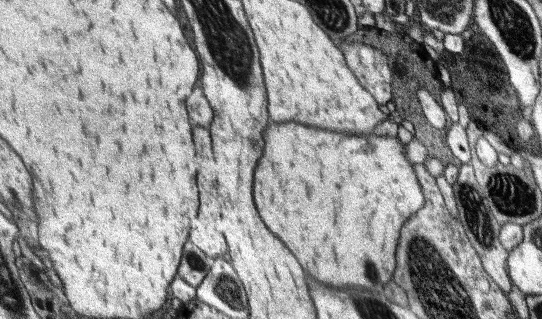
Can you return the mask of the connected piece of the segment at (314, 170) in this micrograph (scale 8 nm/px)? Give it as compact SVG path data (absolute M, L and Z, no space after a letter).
M272 120L272 123L264 132L264 142L266 142L266 147L264 147L265 156L261 158L261 162L257 166L257 172L255 172L254 196L259 213L266 226L274 234L277 234L278 238L281 238L285 245L297 255L307 274L316 278L318 283L322 282L322 284L336 286L336 288L366 288L366 290L372 290L372 292L384 292L384 284L390 282L394 278L394 270L398 270L398 242L402 238L402 227L406 226L408 218L412 217L425 205L425 194L414 164L404 154L406 145L402 144L397 137L374 136L374 134L346 135L344 132L316 128L292 120L290 122L275 122Z

